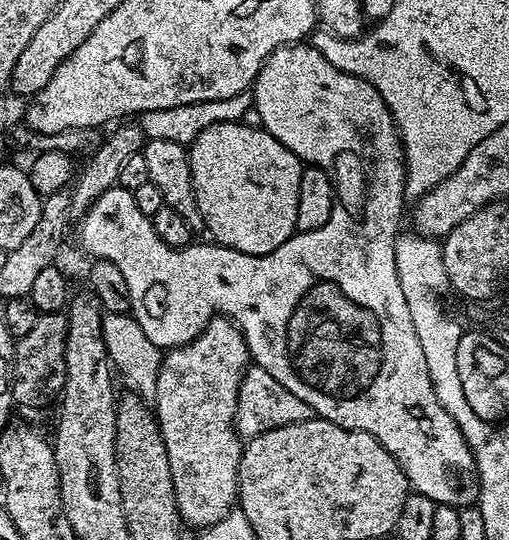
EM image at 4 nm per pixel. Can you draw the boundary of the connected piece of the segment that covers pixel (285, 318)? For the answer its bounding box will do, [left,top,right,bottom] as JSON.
[80,42,481,509]

